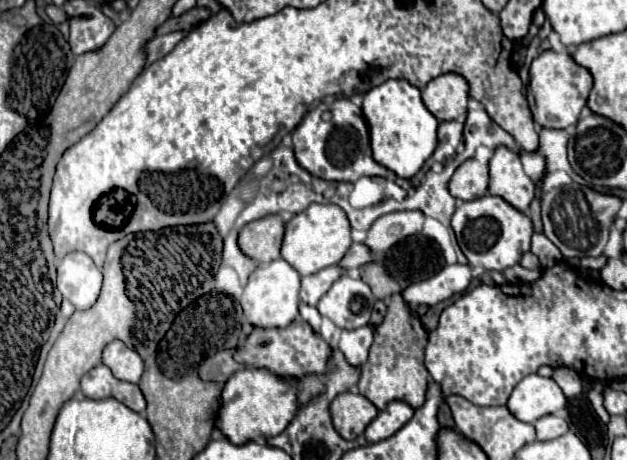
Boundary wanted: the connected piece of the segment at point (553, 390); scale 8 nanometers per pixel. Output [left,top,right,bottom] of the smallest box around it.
[507,373,567,423]

